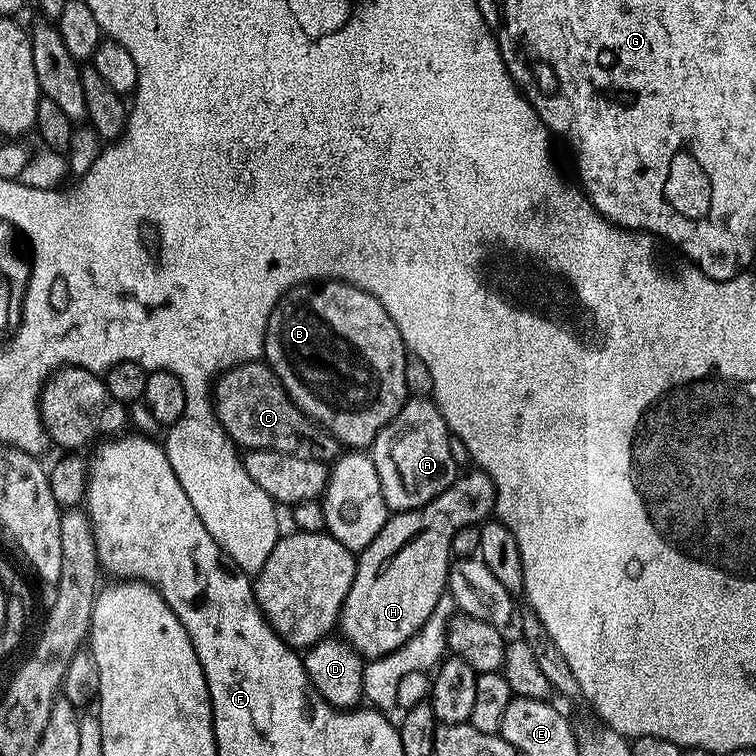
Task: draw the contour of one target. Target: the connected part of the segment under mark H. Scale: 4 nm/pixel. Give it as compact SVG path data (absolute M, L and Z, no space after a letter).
M471 470L465 474L457 475L456 480L442 494L438 494L438 498L434 498L430 502L426 502L421 508L411 508L405 512L398 512L389 515L386 526L382 526L382 530L378 530L378 538L374 538L374 542L370 542L370 546L366 546L363 552L359 553L356 562L356 574L354 576L354 586L350 586L350 594L346 594L346 602L340 611L340 623L338 632L347 643L351 644L361 656L368 660L377 660L379 656L390 654L394 650L398 650L410 638L414 638L414 634L418 634L418 630L422 630L422 626L430 618L430 614L434 614L436 608L441 607L442 601L445 599L446 589L448 586L448 570L450 567L450 553L452 551L452 539L454 534L458 534L458 530L469 526L479 525L481 522L487 521L493 515L496 507L496 487L494 482L485 472L479 470Z

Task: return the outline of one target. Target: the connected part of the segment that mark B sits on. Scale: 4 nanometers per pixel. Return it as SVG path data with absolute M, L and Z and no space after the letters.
M329 280L327 282L301 284L298 288L291 288L277 302L276 309L270 314L270 322L264 335L264 356L272 371L282 382L284 389L287 390L288 397L300 407L300 410L312 420L315 420L321 428L327 430L331 436L336 437L341 445L352 450L367 449L376 439L377 434L400 413L400 407L404 405L405 399L409 395L406 386L406 349L398 326L394 326L390 314L386 314L386 310L374 297L358 290L353 284L342 284L338 280Z

